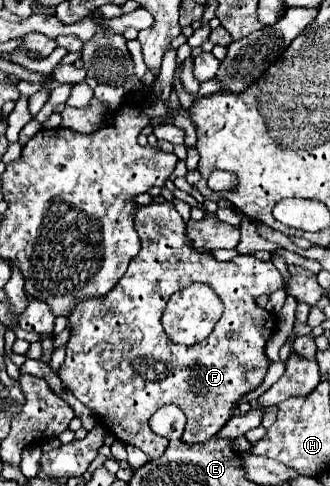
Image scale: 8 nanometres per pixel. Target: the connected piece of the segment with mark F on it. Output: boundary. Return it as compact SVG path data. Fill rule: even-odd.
M151 203L147 207L139 207L135 213L135 229L141 237L141 251L131 259L119 285L115 285L115 289L105 297L81 301L73 309L69 317L71 337L67 341L67 357L59 369L59 377L63 385L67 385L71 393L83 405L87 405L121 443L135 445L151 459L157 459L169 445L169 439L155 435L149 427L149 419L159 407L173 403L183 407L183 411L187 409L187 427L181 441L189 445L203 443L215 437L217 431L231 419L235 401L261 385L267 367L271 365L271 361L265 357L265 343L277 325L277 317L267 309L257 307L255 299L259 295L271 295L273 291L283 289L283 277L271 261L259 261L253 255L237 255L227 263L219 263L211 253L197 253L189 245L185 221L175 211L173 203ZM191 283L211 285L211 289L223 301L223 315L205 341L183 347L165 337L161 315L169 297Z

